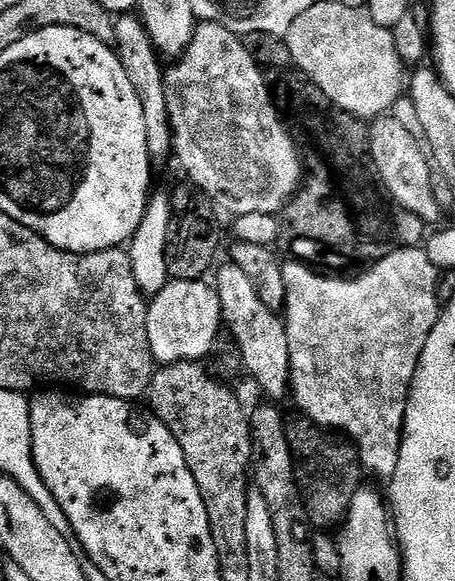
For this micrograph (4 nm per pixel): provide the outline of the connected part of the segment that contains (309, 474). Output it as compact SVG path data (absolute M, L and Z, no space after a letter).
M300 418L288 425L287 435L291 454L293 455L293 465L297 475L297 485L301 487L301 501L305 503L305 512L309 516L309 523L317 530L333 530L344 524L345 515L349 513L351 498L363 487L363 465L361 454L357 451L356 444L344 435L328 428L321 428L308 418Z

